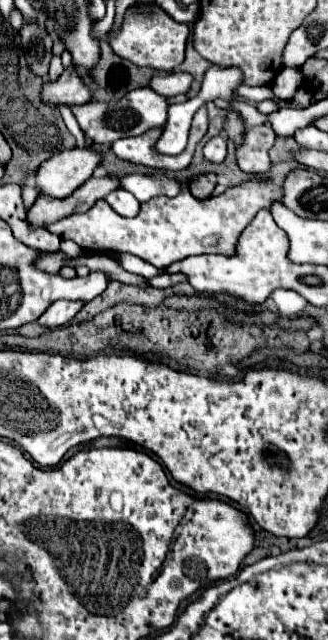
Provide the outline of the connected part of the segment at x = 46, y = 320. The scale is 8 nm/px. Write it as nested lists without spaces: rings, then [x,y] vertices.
[[[57,300],[53,302],[47,312],[37,320],[45,328],[59,328],[69,324],[69,320],[83,308],[85,302],[71,302],[71,300]]]

